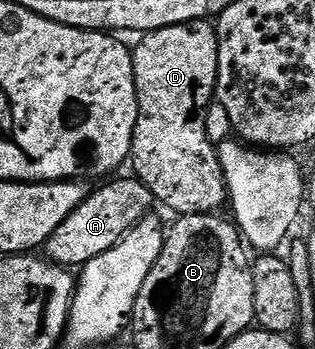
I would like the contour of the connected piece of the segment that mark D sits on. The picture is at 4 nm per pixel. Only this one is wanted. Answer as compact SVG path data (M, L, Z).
M186 23L147 31L133 53L135 70L142 74L135 80L139 90L141 126L133 130L136 154L141 163L133 171L135 177L149 188L151 197L168 204L176 214L215 213L228 200L225 174L219 162L217 147L208 136L207 108L213 105L215 97L218 48L210 30L202 30L199 34L194 34L194 30L193 23Z

